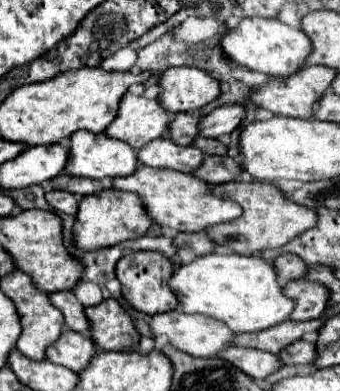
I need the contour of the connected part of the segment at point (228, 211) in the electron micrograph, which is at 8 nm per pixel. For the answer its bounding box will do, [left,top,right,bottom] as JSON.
[113,165,243,231]

